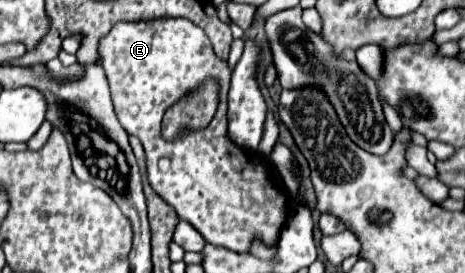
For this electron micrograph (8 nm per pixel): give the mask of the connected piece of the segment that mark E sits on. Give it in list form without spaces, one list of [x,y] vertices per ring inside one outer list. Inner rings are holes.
[[[155,18],[155,20],[139,20],[139,22],[117,22],[107,36],[99,40],[99,62],[105,70],[111,88],[111,100],[115,114],[127,134],[135,134],[145,148],[147,154],[147,180],[151,188],[171,204],[181,220],[191,222],[203,238],[213,244],[221,246],[239,254],[247,254],[251,250],[253,240],[259,240],[265,246],[275,246],[279,242],[281,230],[289,216],[289,196],[281,190],[279,182],[275,180],[273,166],[267,158],[259,152],[249,152],[239,148],[227,132],[227,92],[231,82],[231,68],[225,60],[219,60],[211,48],[207,34],[187,18]],[[207,76],[215,76],[221,82],[221,100],[217,114],[209,122],[209,126],[201,130],[183,132],[176,140],[165,140],[161,136],[161,120],[165,110],[177,102],[183,92],[191,92],[197,88]],[[169,158],[169,170],[161,170],[159,162]]]

